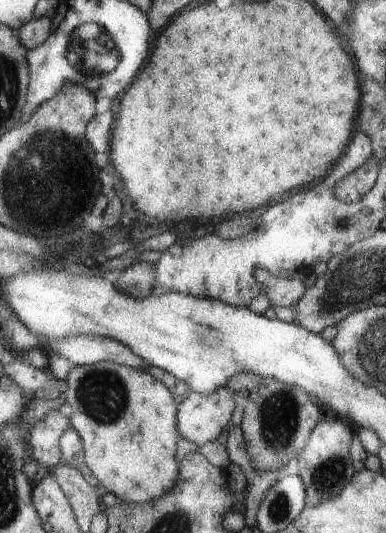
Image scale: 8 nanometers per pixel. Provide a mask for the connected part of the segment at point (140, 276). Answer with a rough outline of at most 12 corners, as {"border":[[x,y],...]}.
{"border":[[135,262],[115,281],[126,295],[151,296],[154,264]]}

